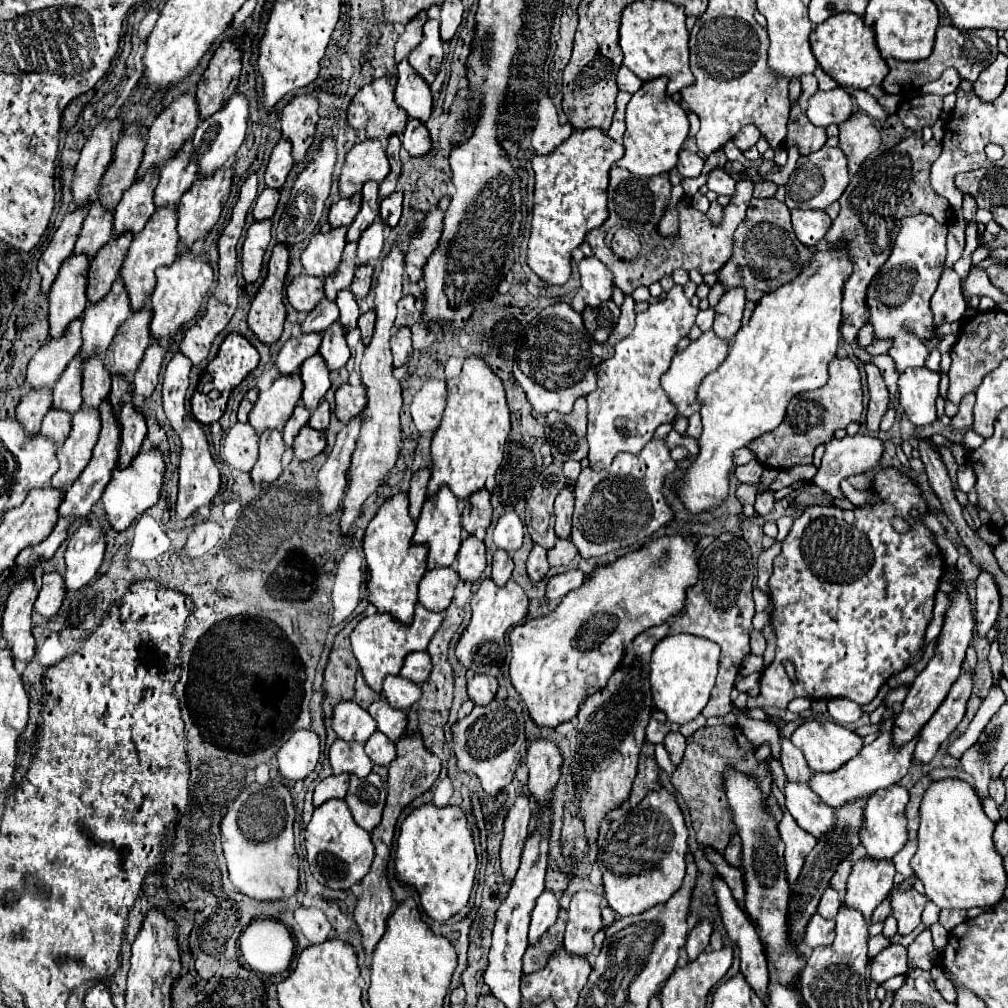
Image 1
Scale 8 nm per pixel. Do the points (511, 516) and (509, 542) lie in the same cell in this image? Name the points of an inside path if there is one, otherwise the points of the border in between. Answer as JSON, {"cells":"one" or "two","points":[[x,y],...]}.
{"cells":"one","points":[[515,531]]}

